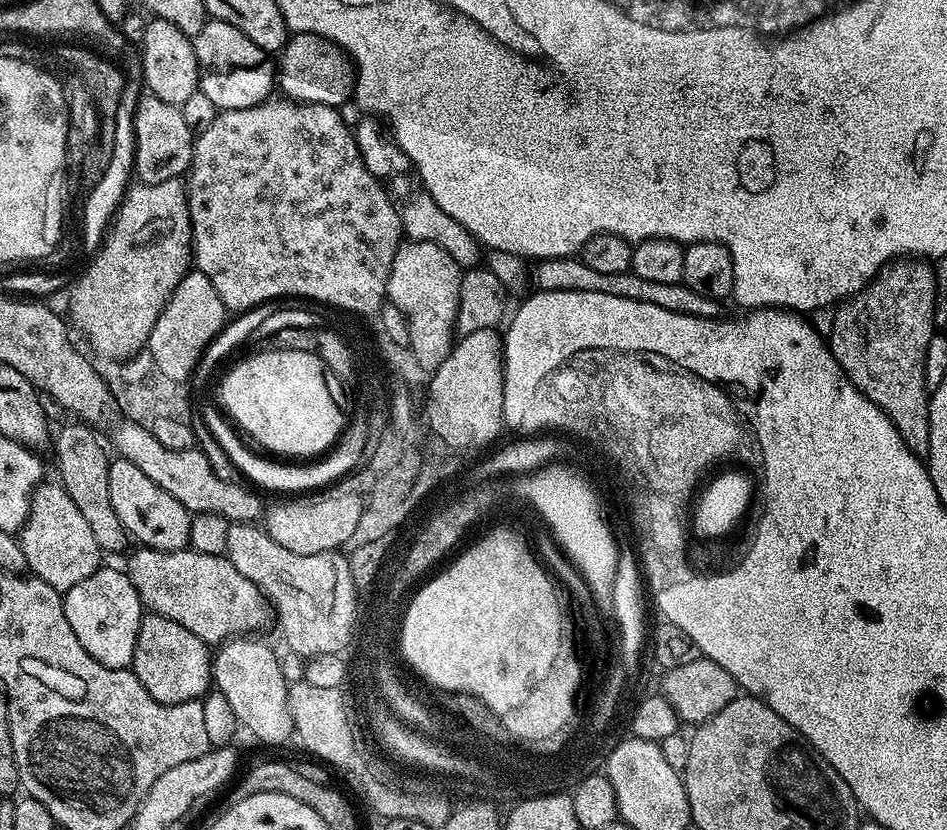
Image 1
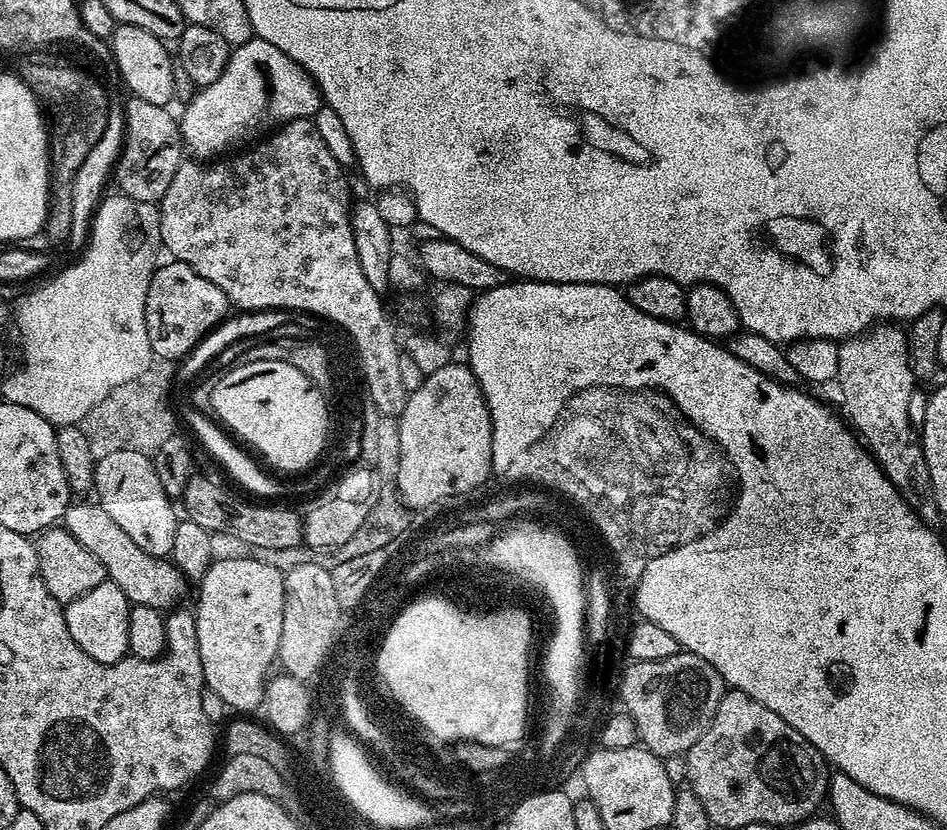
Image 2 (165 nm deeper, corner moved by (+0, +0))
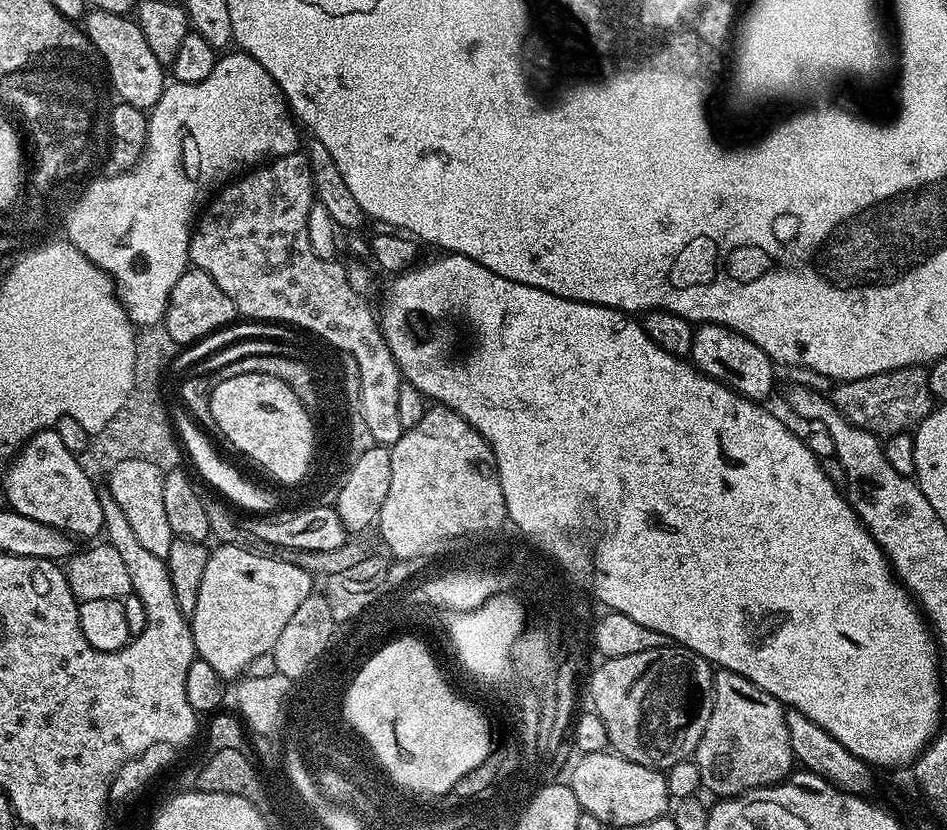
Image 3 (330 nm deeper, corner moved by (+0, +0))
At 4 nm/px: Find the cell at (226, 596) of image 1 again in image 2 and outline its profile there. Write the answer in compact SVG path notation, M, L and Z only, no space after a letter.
M90 502L70 504L64 512L62 526L101 562L105 577L126 594L131 605L138 604L161 610L175 609L183 601L180 599L187 594L190 582L176 569L171 559L146 553L98 502Z

